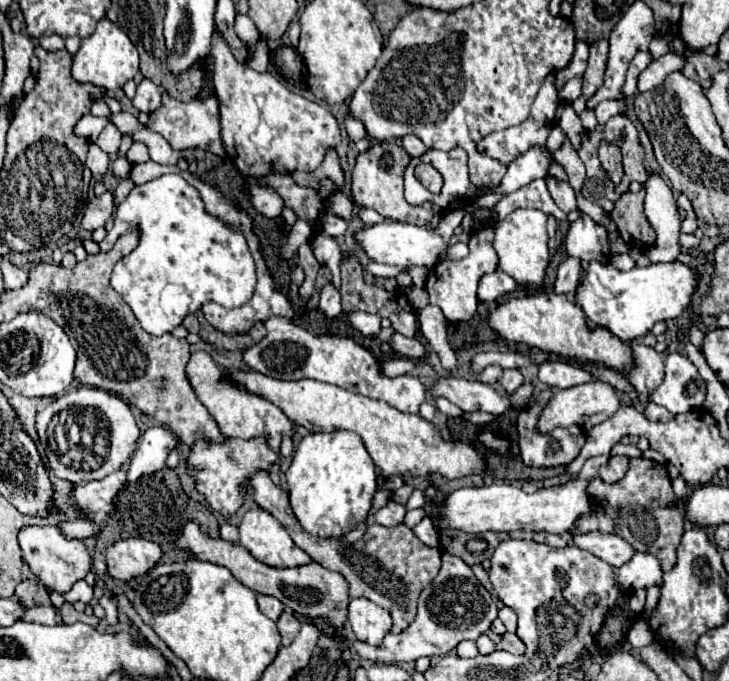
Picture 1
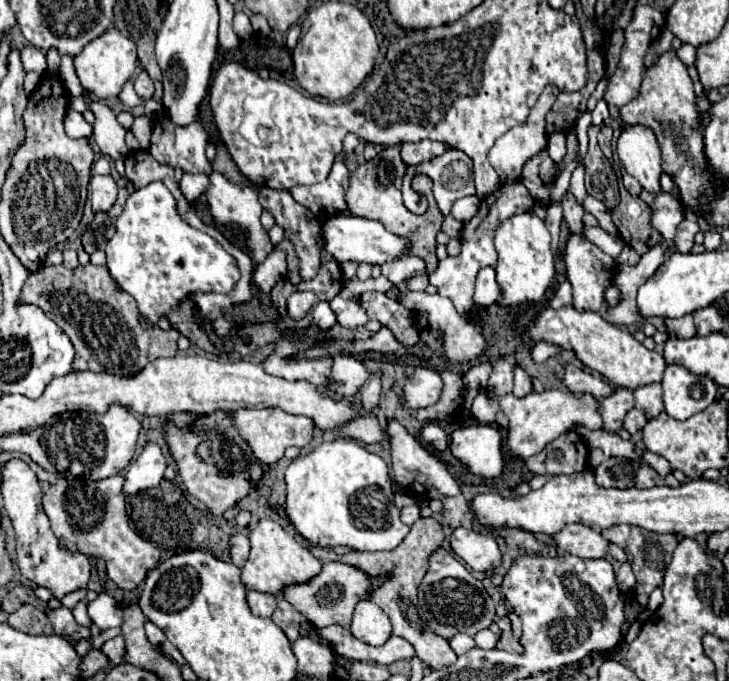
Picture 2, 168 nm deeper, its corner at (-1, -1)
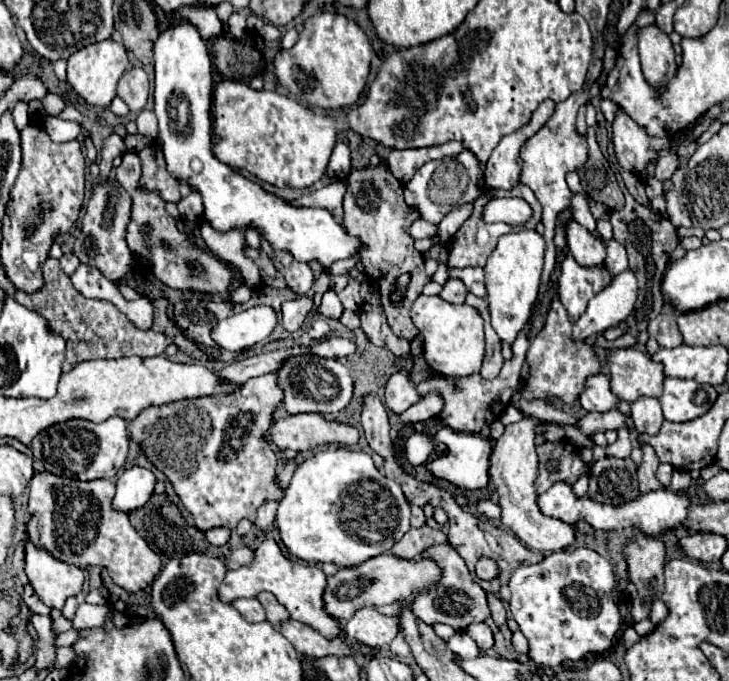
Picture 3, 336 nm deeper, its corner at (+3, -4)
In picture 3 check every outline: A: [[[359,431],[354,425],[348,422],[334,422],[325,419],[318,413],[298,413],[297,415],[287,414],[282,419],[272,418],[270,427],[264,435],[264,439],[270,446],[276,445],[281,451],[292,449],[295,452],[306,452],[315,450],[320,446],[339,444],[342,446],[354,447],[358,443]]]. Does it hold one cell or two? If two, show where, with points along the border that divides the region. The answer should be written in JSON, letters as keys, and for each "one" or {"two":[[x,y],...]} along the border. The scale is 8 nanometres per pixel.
{"A":"one"}

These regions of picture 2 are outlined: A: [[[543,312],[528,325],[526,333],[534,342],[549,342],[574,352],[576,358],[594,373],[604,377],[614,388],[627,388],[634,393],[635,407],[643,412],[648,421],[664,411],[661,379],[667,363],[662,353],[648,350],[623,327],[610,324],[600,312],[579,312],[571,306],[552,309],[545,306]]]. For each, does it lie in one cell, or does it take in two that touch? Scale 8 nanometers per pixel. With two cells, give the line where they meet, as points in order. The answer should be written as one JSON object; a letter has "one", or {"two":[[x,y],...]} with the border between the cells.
{"A":{"two":[[660,383],[646,383],[633,392]]}}

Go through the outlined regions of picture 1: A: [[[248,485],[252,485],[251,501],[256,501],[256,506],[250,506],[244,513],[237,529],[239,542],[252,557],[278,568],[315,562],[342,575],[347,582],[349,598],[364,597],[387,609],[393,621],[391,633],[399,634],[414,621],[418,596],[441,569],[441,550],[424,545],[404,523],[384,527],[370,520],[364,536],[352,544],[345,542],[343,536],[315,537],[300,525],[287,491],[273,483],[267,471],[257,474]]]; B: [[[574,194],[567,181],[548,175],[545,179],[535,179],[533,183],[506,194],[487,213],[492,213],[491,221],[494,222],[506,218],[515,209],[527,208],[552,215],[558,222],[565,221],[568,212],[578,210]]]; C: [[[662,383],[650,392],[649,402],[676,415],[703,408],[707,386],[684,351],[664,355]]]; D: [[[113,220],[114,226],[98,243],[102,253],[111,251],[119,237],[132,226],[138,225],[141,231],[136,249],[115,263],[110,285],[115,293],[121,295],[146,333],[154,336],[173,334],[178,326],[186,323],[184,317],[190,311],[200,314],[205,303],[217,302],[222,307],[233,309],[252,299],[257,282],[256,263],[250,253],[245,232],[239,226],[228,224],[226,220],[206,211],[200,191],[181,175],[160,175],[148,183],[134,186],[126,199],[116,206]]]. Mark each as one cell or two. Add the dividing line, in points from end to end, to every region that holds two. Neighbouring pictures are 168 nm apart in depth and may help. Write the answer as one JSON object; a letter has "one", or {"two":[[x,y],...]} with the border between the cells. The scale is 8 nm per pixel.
{"A":{"two":[[256,506],[259,505],[265,508],[283,526],[291,539],[312,561]]},"B":{"two":[[545,179],[549,196],[565,214]]},"C":"one","D":"one"}

